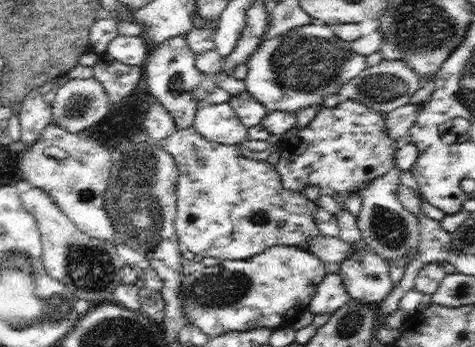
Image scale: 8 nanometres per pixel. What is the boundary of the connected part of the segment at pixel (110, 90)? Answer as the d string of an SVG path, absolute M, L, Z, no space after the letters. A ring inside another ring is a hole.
M97 54L97 62L93 66L93 78L103 82L103 88L109 96L109 102L121 102L123 98L129 98L139 82L139 76L143 74L141 66L125 66L119 64L105 54Z

